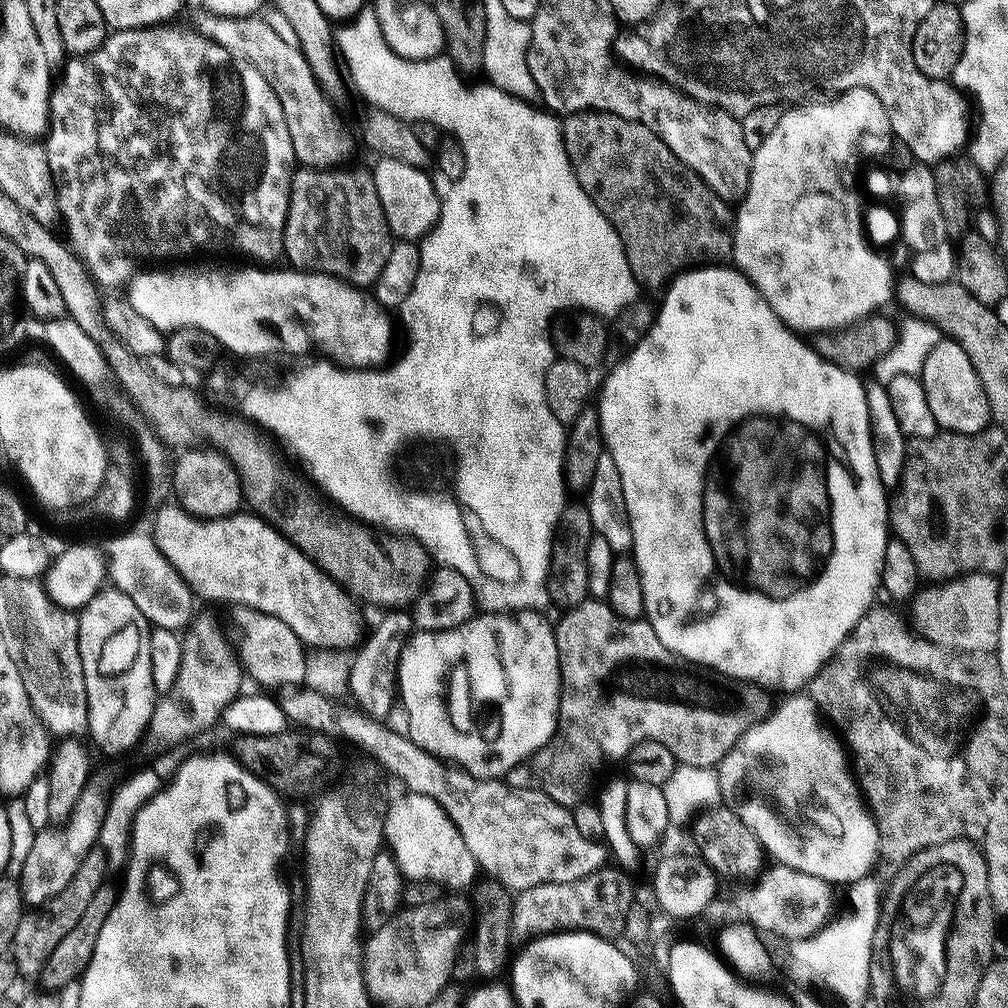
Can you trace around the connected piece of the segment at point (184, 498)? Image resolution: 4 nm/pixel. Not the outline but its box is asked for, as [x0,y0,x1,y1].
[171,446,245,520]

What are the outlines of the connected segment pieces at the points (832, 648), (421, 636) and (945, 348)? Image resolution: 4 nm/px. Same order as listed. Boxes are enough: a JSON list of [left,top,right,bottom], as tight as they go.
[[598,266,890,694],[398,610,560,780],[918,338,990,436]]

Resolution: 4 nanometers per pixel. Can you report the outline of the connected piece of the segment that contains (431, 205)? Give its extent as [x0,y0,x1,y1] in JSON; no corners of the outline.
[371,158,441,241]

